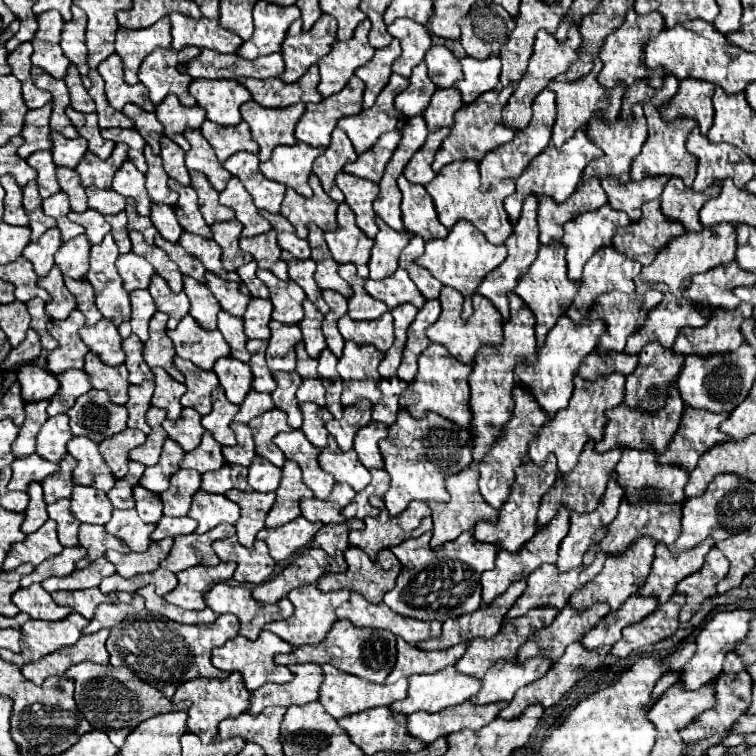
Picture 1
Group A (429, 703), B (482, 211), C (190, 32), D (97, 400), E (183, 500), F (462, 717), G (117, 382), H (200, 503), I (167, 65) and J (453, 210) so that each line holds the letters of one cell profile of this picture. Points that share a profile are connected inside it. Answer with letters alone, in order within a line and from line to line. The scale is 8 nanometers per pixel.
A
B J
C
D
E
F
G
H
I

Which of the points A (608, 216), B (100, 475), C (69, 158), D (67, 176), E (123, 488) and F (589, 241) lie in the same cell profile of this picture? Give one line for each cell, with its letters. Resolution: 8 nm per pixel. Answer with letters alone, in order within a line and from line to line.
A F
B
C
D
E

